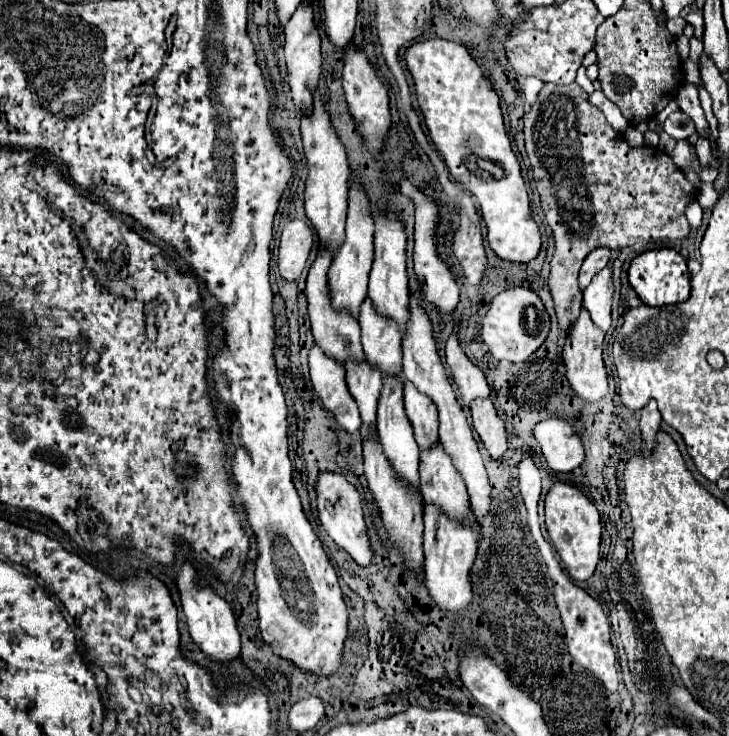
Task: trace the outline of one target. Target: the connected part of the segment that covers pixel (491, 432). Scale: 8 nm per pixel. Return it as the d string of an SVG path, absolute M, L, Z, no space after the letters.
M490 398L472 400L470 412L472 412L474 428L480 436L480 440L484 442L486 450L490 452L492 458L500 458L508 448L508 436L506 436L506 426L500 420L492 400Z

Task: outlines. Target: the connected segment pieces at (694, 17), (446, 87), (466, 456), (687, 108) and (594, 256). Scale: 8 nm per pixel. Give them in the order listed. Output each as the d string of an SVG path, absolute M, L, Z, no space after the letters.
M701 9L696 12L691 12L684 18L694 27L694 35L697 38L702 38L704 34L704 19Z
M432 38L432 40L424 40L424 42L416 42L412 44L408 50L406 50L406 66L414 78L414 86L416 86L416 96L418 96L418 104L420 104L420 110L424 114L424 120L426 120L426 126L428 126L428 132L430 132L430 138L436 146L436 150L440 152L440 156L444 158L452 178L462 184L466 190L470 190L476 198L478 198L478 204L482 206L482 218L486 222L486 228L488 228L488 244L490 248L502 258L502 260L508 260L508 262L520 262L520 264L528 264L530 260L534 260L542 248L542 238L540 238L540 232L538 232L538 226L536 222L532 220L530 216L530 198L528 198L528 190L526 190L526 184L524 184L524 178L520 174L520 164L516 160L516 154L512 150L512 144L510 144L510 138L506 134L506 126L504 126L504 118L502 118L502 112L500 112L500 100L498 100L498 94L496 90L492 88L490 80L484 76L484 72L480 70L480 66L474 62L474 58L468 54L468 50L462 46L462 44L456 44L456 42L450 42L450 40L442 40L442 38Z
M410 290L410 320L408 320L408 330L404 330L402 334L402 354L404 354L404 378L414 382L416 388L430 396L434 400L434 404L438 406L438 414L440 414L440 442L446 448L446 452L452 456L454 466L458 468L458 472L462 474L468 494L470 494L470 502L474 506L474 512L478 514L478 518L482 520L484 514L488 514L490 510L490 484L488 484L488 476L486 476L486 468L484 468L484 460L480 456L478 444L472 436L472 428L464 416L462 406L458 404L456 398L456 390L450 382L450 378L446 376L446 368L438 356L436 350L436 340L434 340L434 332L432 332L432 324L430 318L422 306L422 302L418 300L418 296Z
M684 84L680 90L678 90L678 106L684 114L688 114L694 124L696 124L696 132L700 138L710 138L710 132L708 132L708 122L704 118L704 110L700 106L700 100L698 100L698 90L696 86L692 84Z
M596 248L586 256L586 260L584 260L582 268L580 268L580 278L578 278L582 290L590 284L594 274L600 272L610 262L610 254L612 254L612 250L608 250L608 248Z

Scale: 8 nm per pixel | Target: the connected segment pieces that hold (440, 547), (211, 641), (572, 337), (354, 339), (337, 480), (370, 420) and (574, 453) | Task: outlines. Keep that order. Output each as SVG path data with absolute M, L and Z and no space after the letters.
M424 504L424 556L426 556L426 588L430 590L432 600L456 614L470 606L472 602L472 586L470 586L470 568L476 558L478 548L478 530L472 526L460 526L460 522L452 522L448 514L444 514L438 506Z
M188 562L182 566L182 572L178 576L180 600L182 600L186 620L188 620L190 636L210 660L232 662L240 656L240 634L238 634L238 628L236 628L236 620L232 616L232 610L230 610L230 606L226 604L224 598L220 598L218 594L212 592L212 588L208 588L208 586L200 588L196 576L198 576L196 570Z
M582 306L576 322L568 326L568 342L564 342L562 346L562 360L566 364L566 376L572 390L586 402L598 402L608 392L608 376L602 362L602 342L604 332L592 322L592 318L588 318L588 310L584 310Z
M320 244L318 248L318 256L312 262L310 270L308 270L308 278L306 278L306 300L308 300L308 316L310 316L310 324L312 324L312 334L316 344L332 358L336 358L338 362L346 362L348 358L362 358L362 344L360 344L360 324L356 318L352 318L352 314L348 314L348 310L332 310L332 300L330 300L330 290L328 290L328 268L332 262L332 254L330 250Z
M324 472L318 476L316 482L316 494L318 494L318 512L320 512L320 522L328 536L342 548L346 550L352 560L358 566L370 566L374 562L374 550L370 548L370 536L366 532L366 520L362 514L362 498L358 490L340 474Z
M362 358L360 362L348 362L346 364L346 384L360 408L362 422L374 428L376 426L376 406L378 406L378 396L382 388L380 370L372 370L366 358Z
M560 418L542 420L534 428L534 436L542 446L546 464L554 472L572 472L586 458L580 436L576 434L574 426L568 424L566 420Z

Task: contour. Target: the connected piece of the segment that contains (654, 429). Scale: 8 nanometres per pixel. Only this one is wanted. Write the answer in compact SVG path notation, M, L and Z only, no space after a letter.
M648 402L642 410L640 410L640 430L642 430L642 440L646 444L646 452L654 452L656 448L656 434L660 432L660 412L656 402Z

